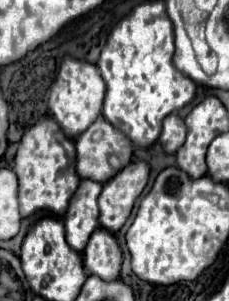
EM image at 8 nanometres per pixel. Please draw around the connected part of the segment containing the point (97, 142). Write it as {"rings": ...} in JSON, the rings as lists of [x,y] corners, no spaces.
{"rings":[[[99,116],[79,138],[75,138],[77,148],[77,174],[79,178],[89,178],[95,182],[105,184],[113,174],[123,170],[133,156],[133,144],[125,134],[121,134],[117,128],[113,128],[103,116]]]}

